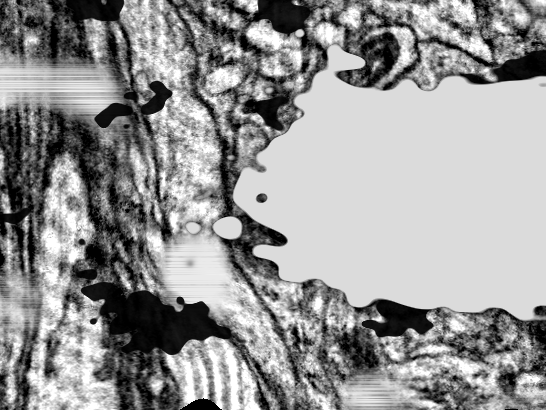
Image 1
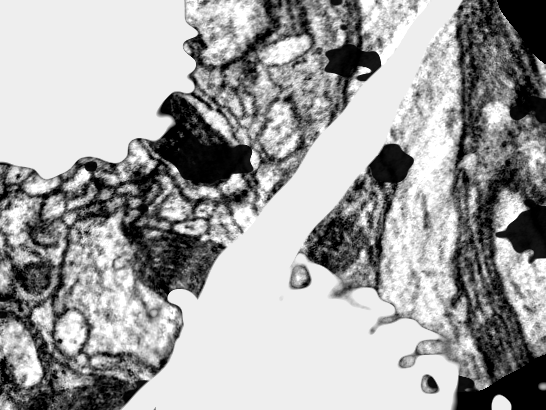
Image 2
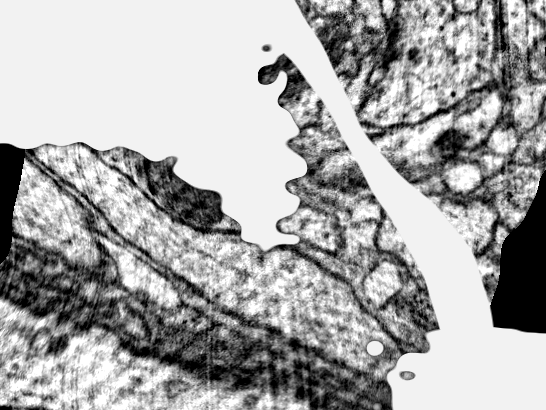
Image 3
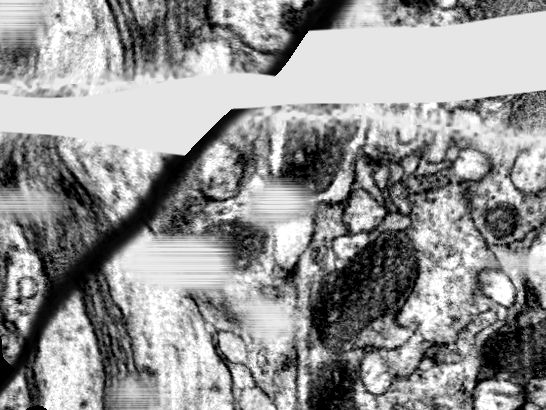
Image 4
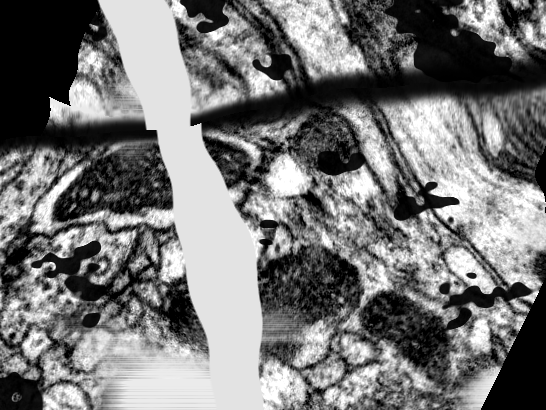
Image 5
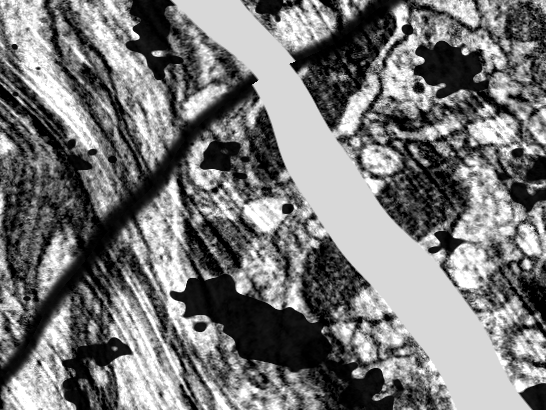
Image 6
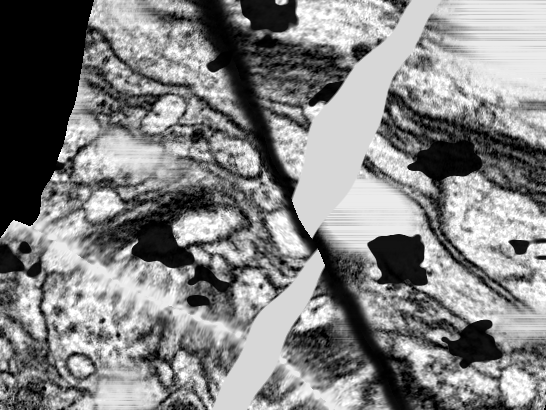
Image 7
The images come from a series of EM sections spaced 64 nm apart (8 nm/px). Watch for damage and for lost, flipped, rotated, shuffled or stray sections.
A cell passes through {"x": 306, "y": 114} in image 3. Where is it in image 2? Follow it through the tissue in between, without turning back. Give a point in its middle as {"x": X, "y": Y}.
{"x": 175, "y": 209}

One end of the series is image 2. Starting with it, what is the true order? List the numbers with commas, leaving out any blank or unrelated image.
2, 4, 5, 6, 1, 7, 3

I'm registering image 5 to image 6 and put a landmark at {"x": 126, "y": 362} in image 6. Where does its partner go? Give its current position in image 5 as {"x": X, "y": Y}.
{"x": 466, "y": 163}

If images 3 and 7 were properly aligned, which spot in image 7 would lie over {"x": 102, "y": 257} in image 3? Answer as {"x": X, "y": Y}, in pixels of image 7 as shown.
{"x": 450, "y": 191}

